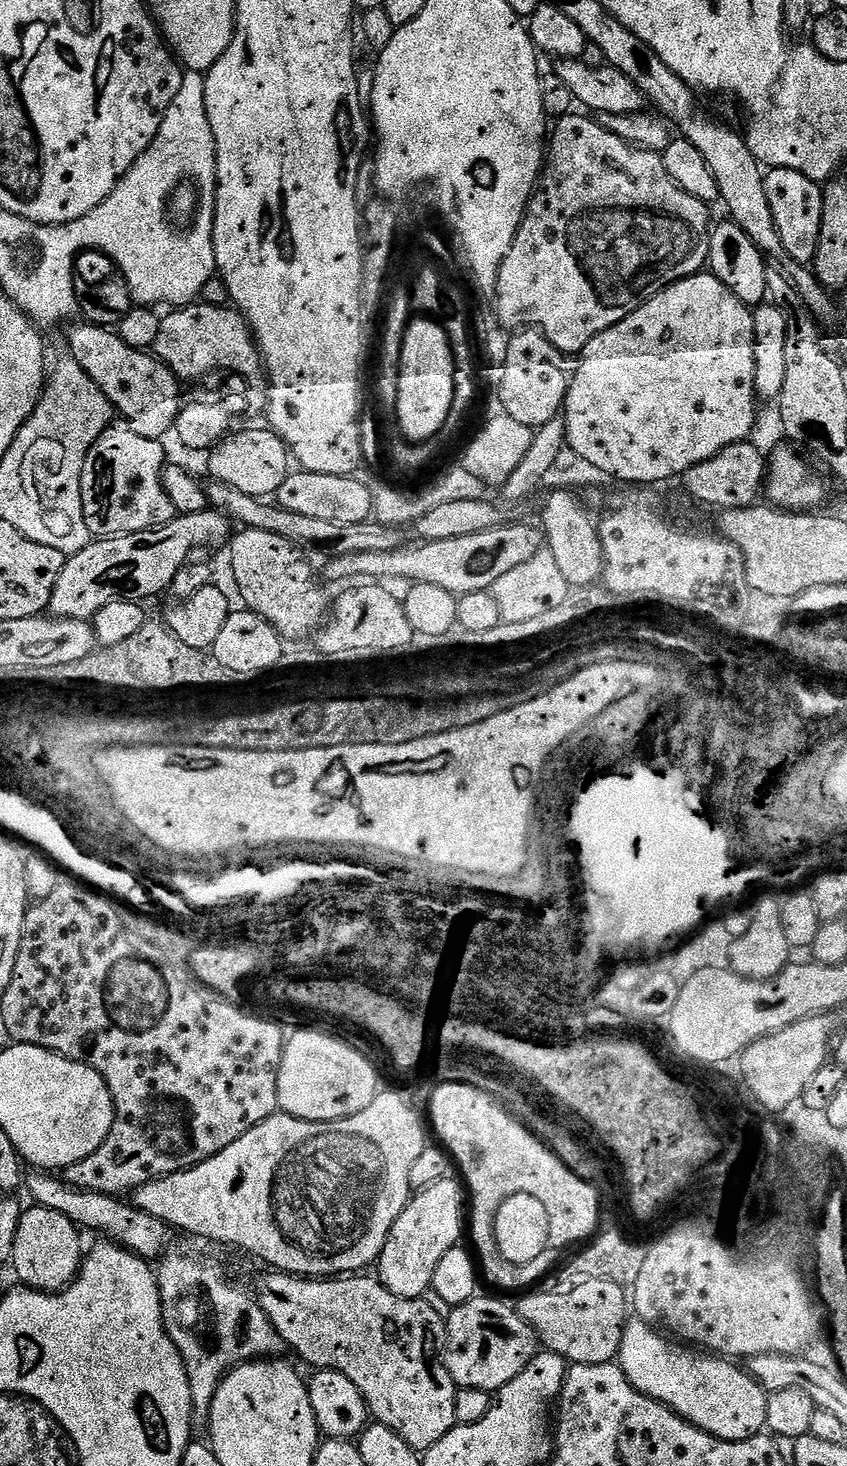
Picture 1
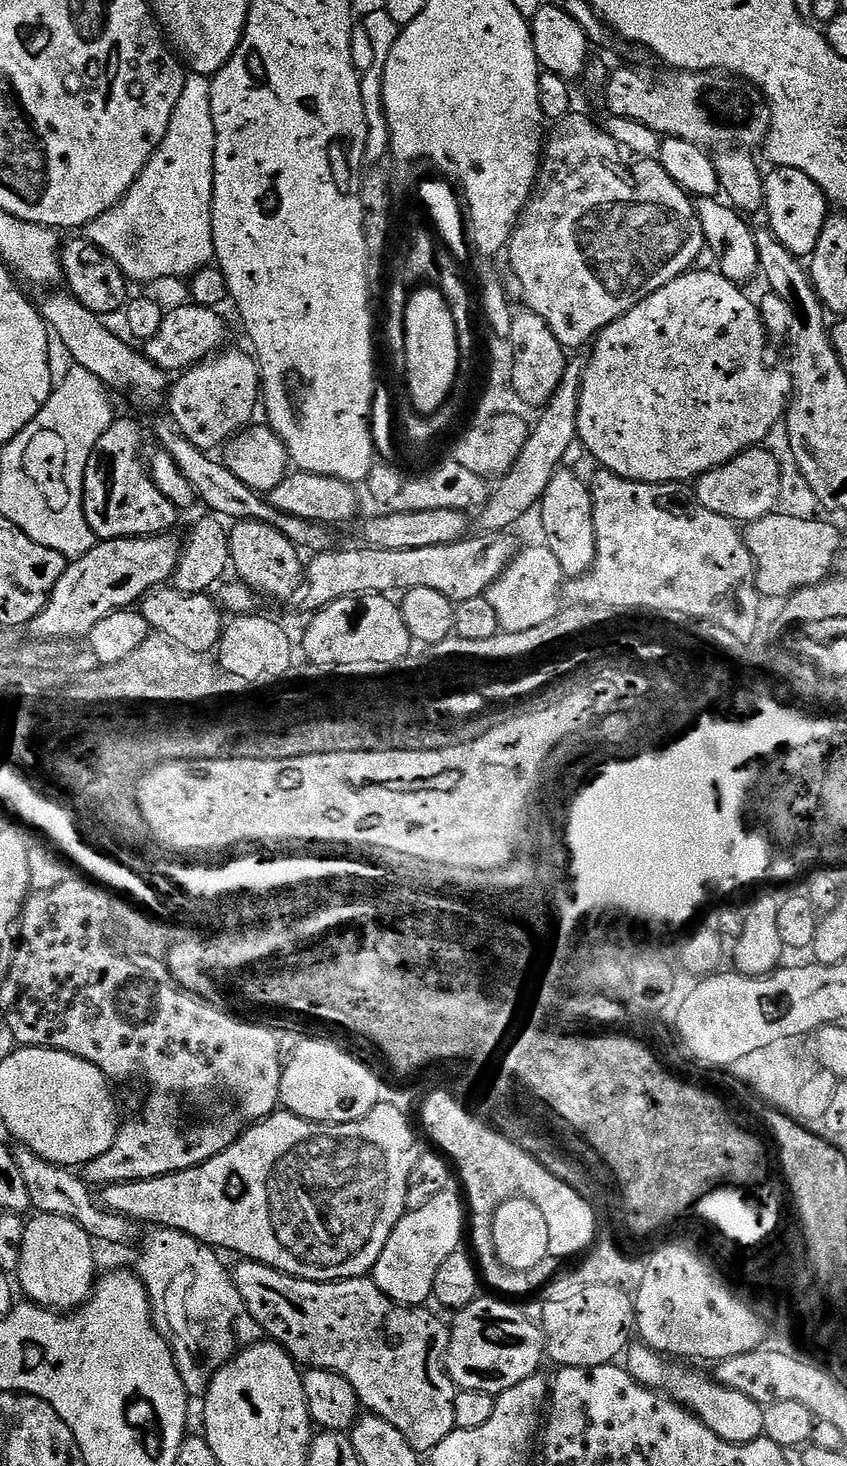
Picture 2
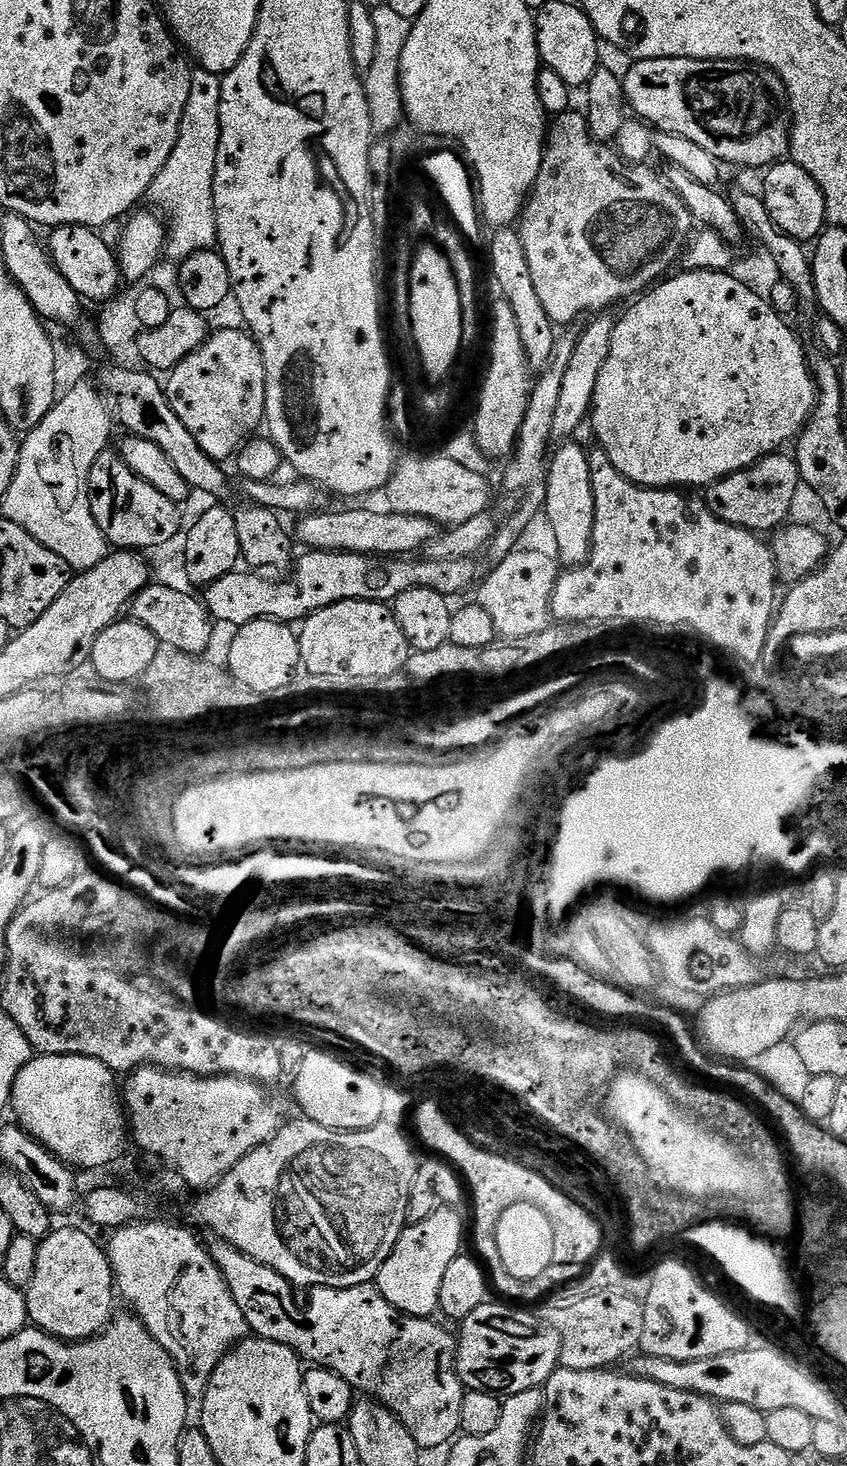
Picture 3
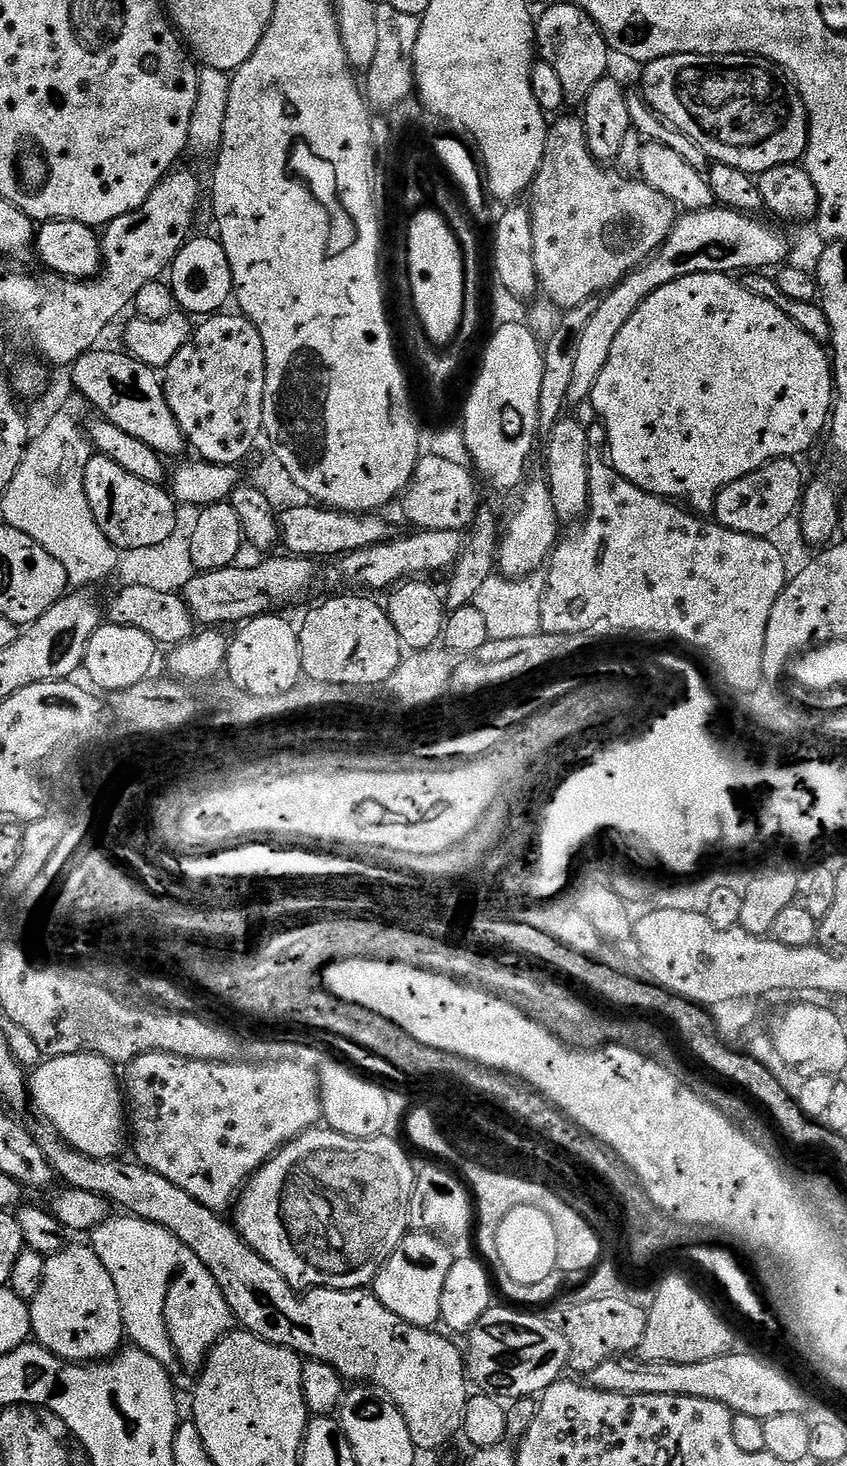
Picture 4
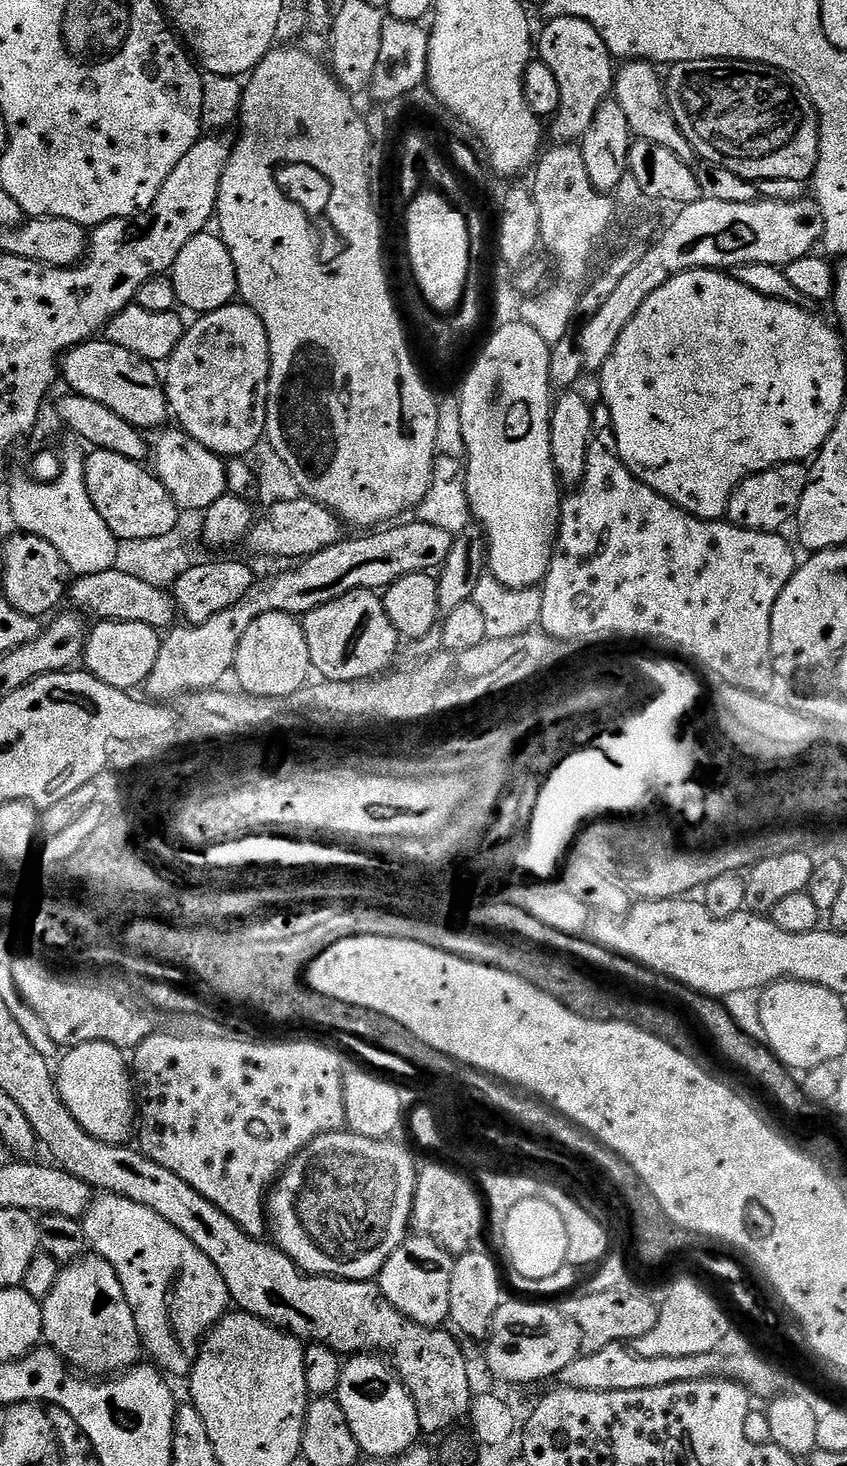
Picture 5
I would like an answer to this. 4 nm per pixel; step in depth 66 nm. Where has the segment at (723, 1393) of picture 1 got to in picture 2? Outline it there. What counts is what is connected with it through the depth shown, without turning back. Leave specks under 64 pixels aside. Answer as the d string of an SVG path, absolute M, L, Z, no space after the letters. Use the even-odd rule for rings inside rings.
M643 1342L633 1343L626 1352L628 1373L639 1384L671 1396L677 1404L681 1404L693 1416L697 1416L707 1428L714 1430L718 1438L731 1444L749 1444L764 1436L764 1408L755 1400L750 1399L746 1394L738 1394L738 1390L730 1390L722 1386L715 1378L708 1377L707 1380L702 1373L679 1368L676 1364L679 1363L654 1351Z

